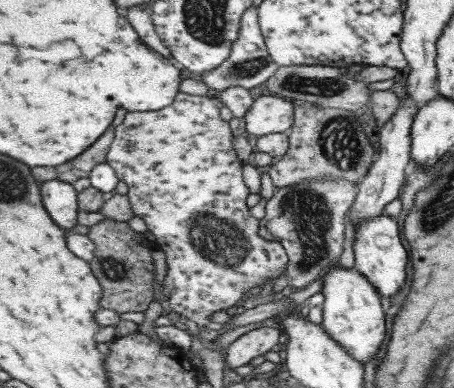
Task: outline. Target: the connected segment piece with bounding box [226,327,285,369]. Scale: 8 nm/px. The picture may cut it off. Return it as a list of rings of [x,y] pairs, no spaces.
[[[259,327],[241,335],[232,342],[227,351],[226,360],[231,368],[249,365],[257,356],[263,356],[271,350],[280,349],[284,344],[283,331],[272,327]]]

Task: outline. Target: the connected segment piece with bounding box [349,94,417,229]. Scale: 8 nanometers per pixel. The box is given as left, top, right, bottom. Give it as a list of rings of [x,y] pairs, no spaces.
[[[406,94],[403,102],[399,100],[399,106],[395,114],[391,114],[390,120],[387,120],[379,128],[379,158],[369,166],[368,174],[357,184],[357,198],[353,207],[349,208],[350,223],[353,228],[357,228],[359,222],[377,218],[383,214],[383,208],[392,200],[397,198],[399,187],[404,183],[403,172],[405,165],[410,160],[410,128],[413,115],[417,112],[415,100]]]

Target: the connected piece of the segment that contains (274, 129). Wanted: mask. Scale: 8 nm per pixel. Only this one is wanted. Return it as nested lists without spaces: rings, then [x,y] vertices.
[[[263,94],[244,117],[245,130],[257,137],[287,133],[295,124],[296,105],[296,102],[285,97]]]

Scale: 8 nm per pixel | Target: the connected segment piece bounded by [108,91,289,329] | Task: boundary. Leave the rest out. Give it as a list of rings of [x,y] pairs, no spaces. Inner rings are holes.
[[[179,91],[177,98],[173,104],[162,108],[159,111],[149,112],[129,112],[126,114],[123,122],[117,126],[117,136],[111,145],[110,154],[108,155],[108,163],[117,171],[119,179],[128,186],[129,199],[133,205],[135,216],[144,220],[147,225],[146,230],[151,232],[155,237],[156,243],[160,244],[160,249],[164,252],[166,263],[166,274],[163,278],[162,292],[169,297],[168,302],[175,312],[194,321],[201,329],[209,326],[213,320],[211,316],[221,312],[221,310],[229,310],[235,308],[235,302],[241,302],[243,294],[251,288],[256,291],[263,286],[267,278],[273,280],[281,273],[287,274],[287,265],[289,265],[289,254],[283,244],[279,240],[267,240],[261,236],[262,228],[261,220],[251,216],[251,208],[247,206],[247,198],[249,198],[250,188],[243,182],[243,162],[240,155],[236,152],[236,145],[233,142],[235,136],[231,132],[229,121],[221,118],[221,108],[225,104],[221,102],[221,98],[217,96],[195,96]]]

